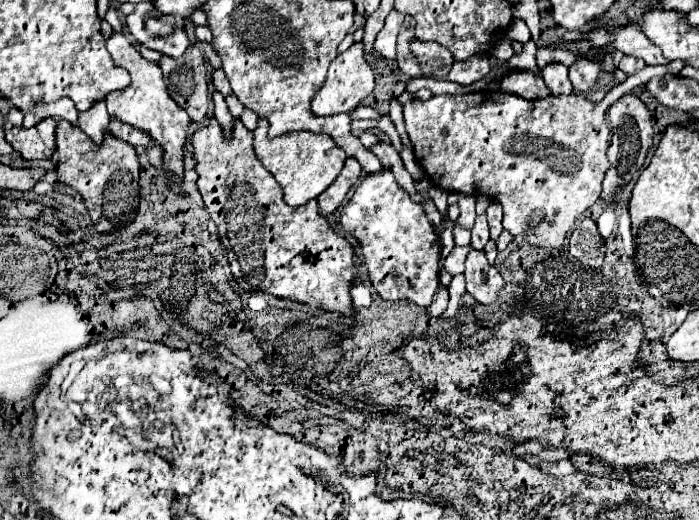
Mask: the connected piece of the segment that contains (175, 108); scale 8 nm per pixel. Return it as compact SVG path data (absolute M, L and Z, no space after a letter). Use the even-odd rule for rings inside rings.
M113 34L111 38L107 38L107 50L109 50L113 62L117 66L125 68L131 74L131 84L125 90L119 90L119 92L113 92L111 96L107 96L105 102L107 102L109 116L117 118L117 120L121 120L121 122L125 122L133 128L139 128L141 132L149 134L163 148L163 160L169 166L169 172L167 172L169 190L173 190L179 196L185 196L181 178L185 174L185 170L183 170L183 148L185 148L185 142L187 142L187 128L191 124L189 114L169 96L167 86L163 82L163 76L161 76L161 68L153 62L147 62L137 52L137 48L127 40L127 36Z

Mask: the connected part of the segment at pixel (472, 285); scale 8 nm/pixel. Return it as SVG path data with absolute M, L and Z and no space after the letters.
M471 250L465 266L467 292L479 304L493 304L505 284L499 270L487 262L483 250Z

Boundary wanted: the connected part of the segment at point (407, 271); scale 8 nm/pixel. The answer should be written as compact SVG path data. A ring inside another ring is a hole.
M383 170L379 176L367 176L359 182L353 198L343 206L339 222L353 238L357 238L373 288L383 300L409 300L423 308L433 302L439 288L437 264L441 258L441 240L427 220L423 206L409 200L407 192L399 188L391 172Z

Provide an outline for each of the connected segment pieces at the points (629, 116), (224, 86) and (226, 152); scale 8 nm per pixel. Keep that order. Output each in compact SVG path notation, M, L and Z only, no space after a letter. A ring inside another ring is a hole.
M627 94L623 96L621 100L617 100L611 108L609 108L609 120L613 124L613 138L611 138L611 146L607 150L607 156L609 156L609 162L611 162L611 168L607 170L605 174L605 180L603 180L603 192L601 192L601 200L605 204L615 204L615 196L633 180L639 176L643 164L645 164L645 158L647 158L647 152L653 144L653 126L651 126L651 114L647 110L647 106L633 94Z
M215 70L215 72L213 72L213 84L215 84L217 92L221 92L223 96L229 96L229 94L231 94L231 88L229 88L229 84L227 84L227 78L225 78L223 70Z
M209 118L207 126L193 134L193 154L197 160L195 170L199 172L197 188L203 196L211 220L217 224L221 242L227 248L231 272L237 284L247 292L261 290L273 294L275 298L295 300L323 312L339 312L341 316L353 316L349 288L357 278L357 266L353 260L355 254L351 244L345 238L337 236L329 222L319 216L317 200L311 200L299 208L291 208L283 202L279 184L255 156L253 132L249 132L241 120L235 120L233 140L225 142L219 122L215 118Z

